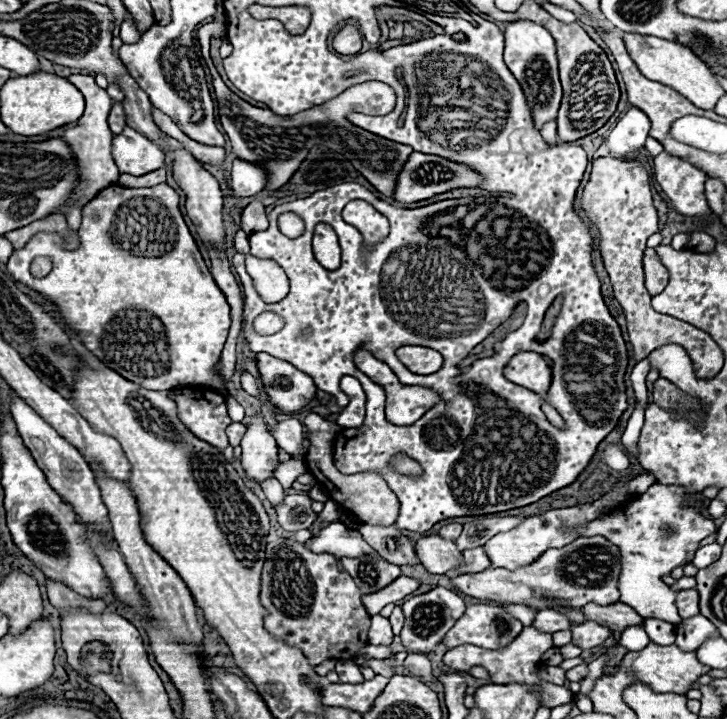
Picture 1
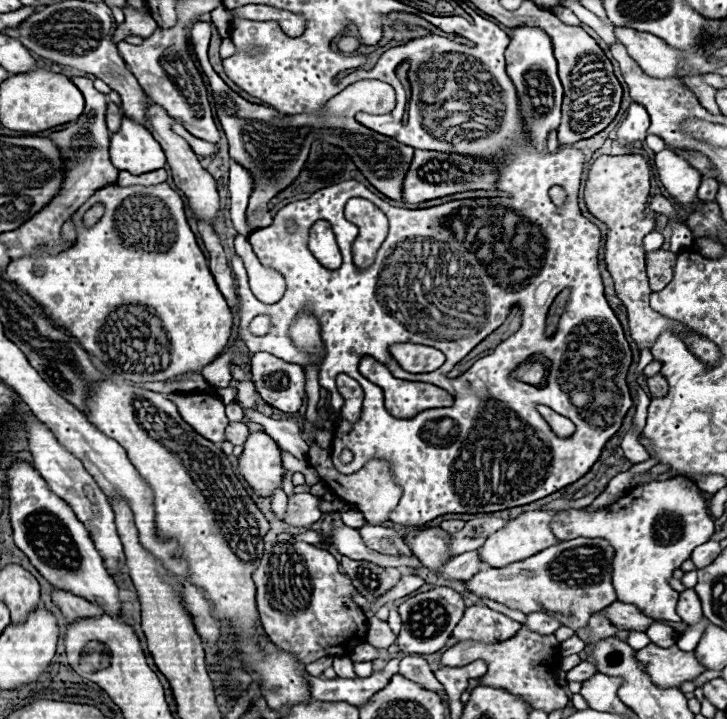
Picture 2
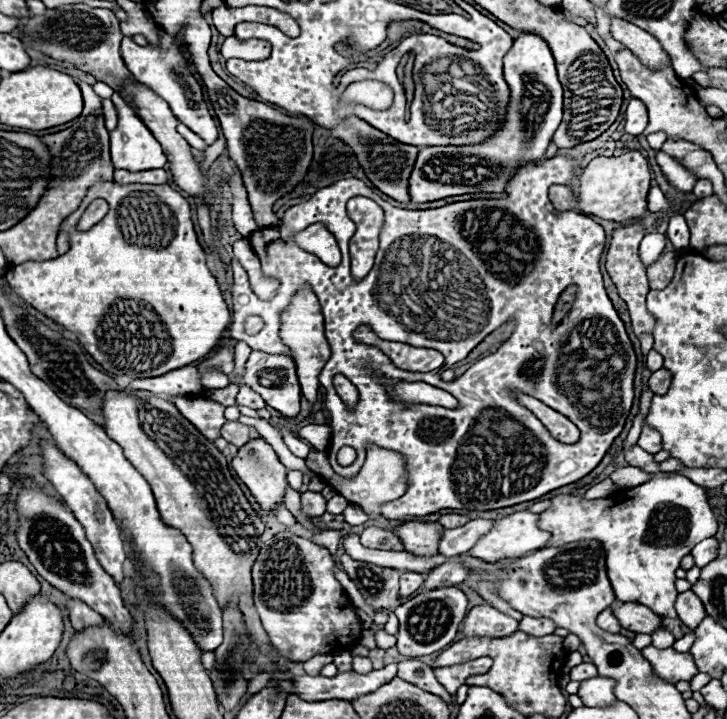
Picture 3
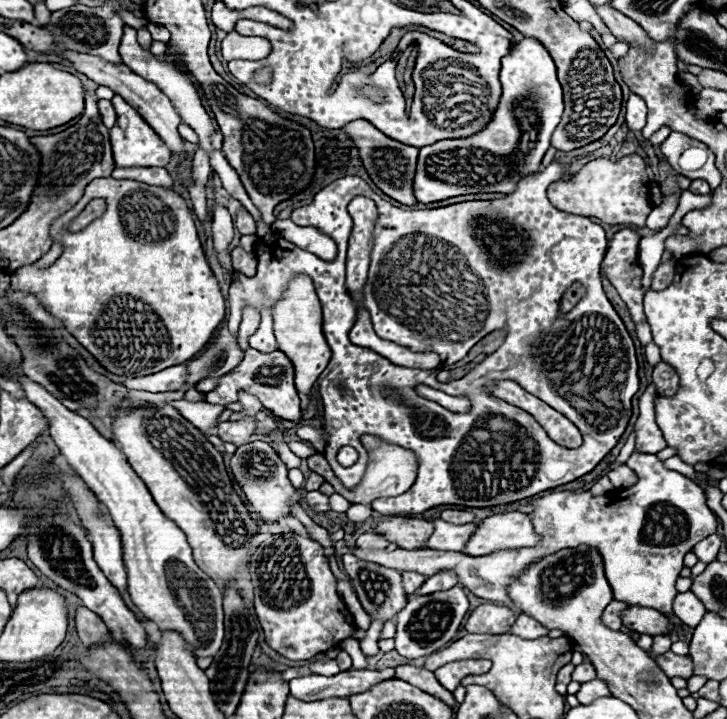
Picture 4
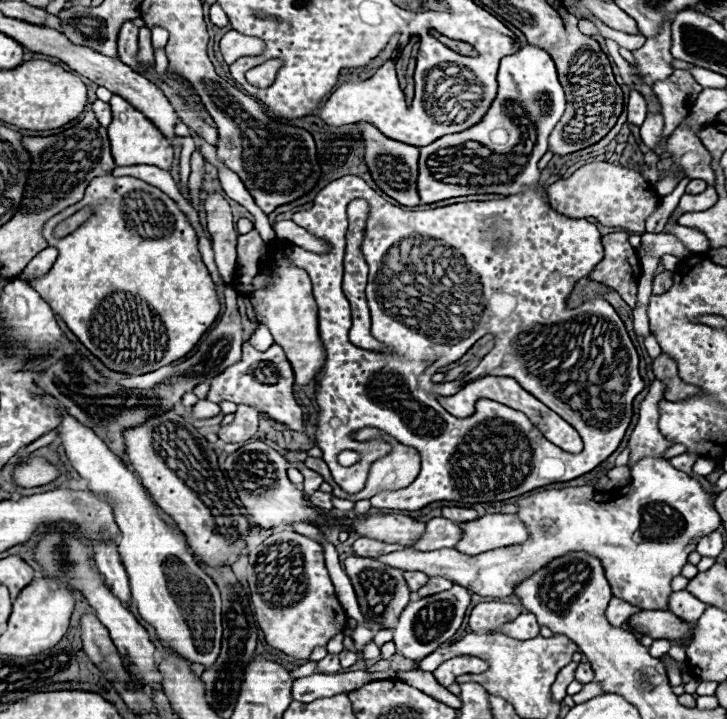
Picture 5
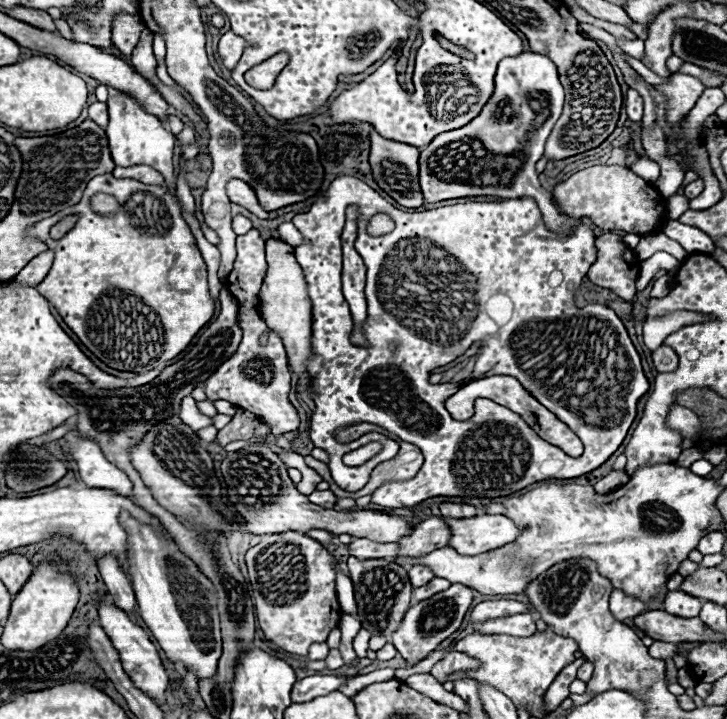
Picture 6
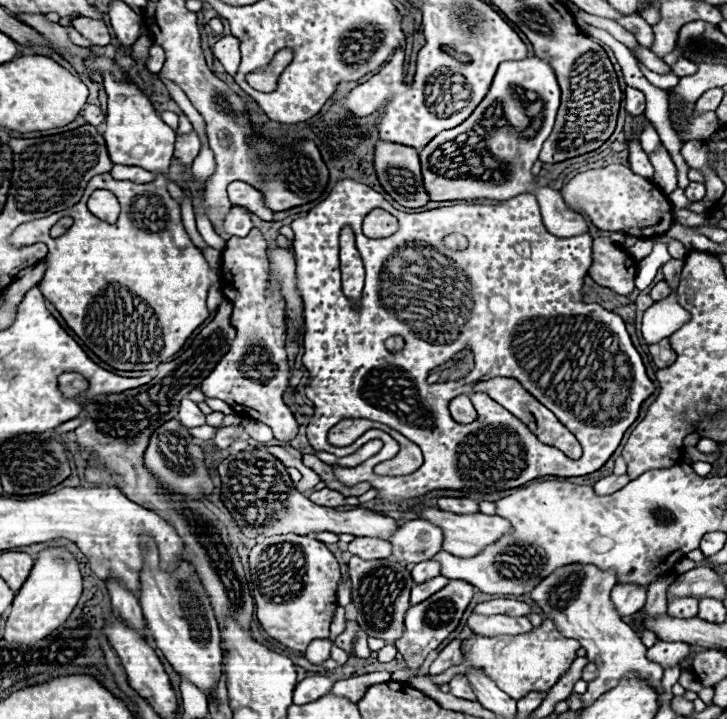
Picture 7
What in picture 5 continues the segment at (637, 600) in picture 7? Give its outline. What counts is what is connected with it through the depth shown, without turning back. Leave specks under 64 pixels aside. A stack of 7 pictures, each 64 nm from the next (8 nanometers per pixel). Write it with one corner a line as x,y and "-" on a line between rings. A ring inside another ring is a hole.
612,598
608,608
606,608
606,618
610,620
610,624
622,626
628,620
628,616
638,612
638,610
640,610
638,606
632,606
632,604
628,604
628,602
620,600
620,598

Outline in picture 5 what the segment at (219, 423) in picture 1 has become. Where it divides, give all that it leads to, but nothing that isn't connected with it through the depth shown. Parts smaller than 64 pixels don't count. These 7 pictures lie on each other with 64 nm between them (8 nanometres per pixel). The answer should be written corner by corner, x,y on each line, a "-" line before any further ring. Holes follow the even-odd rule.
198,400
192,408
190,408
190,416
194,420
208,420
208,418
214,418
220,414
220,406
214,404
214,402
208,402
208,400

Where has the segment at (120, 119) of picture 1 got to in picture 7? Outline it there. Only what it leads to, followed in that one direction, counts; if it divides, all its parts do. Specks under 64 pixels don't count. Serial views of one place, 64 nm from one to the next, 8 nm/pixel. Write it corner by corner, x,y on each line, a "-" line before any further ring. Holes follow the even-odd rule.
88,104
88,106
84,108
84,118
86,118
88,124
100,126
100,124
104,124
104,110
102,110
100,106
92,106
92,104

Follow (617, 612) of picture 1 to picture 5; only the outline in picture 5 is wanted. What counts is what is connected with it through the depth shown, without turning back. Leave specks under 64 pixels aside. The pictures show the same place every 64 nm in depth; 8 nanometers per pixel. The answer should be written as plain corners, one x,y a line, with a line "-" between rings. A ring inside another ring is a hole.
640,610
628,618
630,628
638,630
640,634
650,638
666,638
666,640
680,640
688,634
694,634
696,624
688,624
676,618
672,612
664,610

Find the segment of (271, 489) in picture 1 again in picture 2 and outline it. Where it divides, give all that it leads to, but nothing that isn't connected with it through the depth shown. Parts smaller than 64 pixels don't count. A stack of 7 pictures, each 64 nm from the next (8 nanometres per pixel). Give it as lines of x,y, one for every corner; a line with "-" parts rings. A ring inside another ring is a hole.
282,488
276,489
271,497
271,509
278,518
282,518
286,514
288,497

